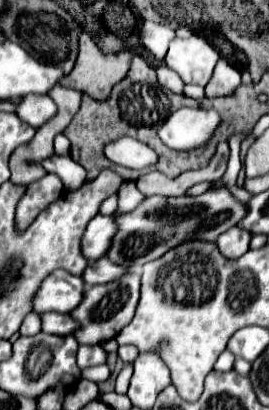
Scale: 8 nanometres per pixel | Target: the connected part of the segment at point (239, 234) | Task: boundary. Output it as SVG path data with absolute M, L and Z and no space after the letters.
M232 227L230 231L222 233L216 241L220 253L226 257L226 259L238 259L240 255L244 255L248 251L248 243L250 243L252 235L248 231L242 231L242 229L236 229Z

